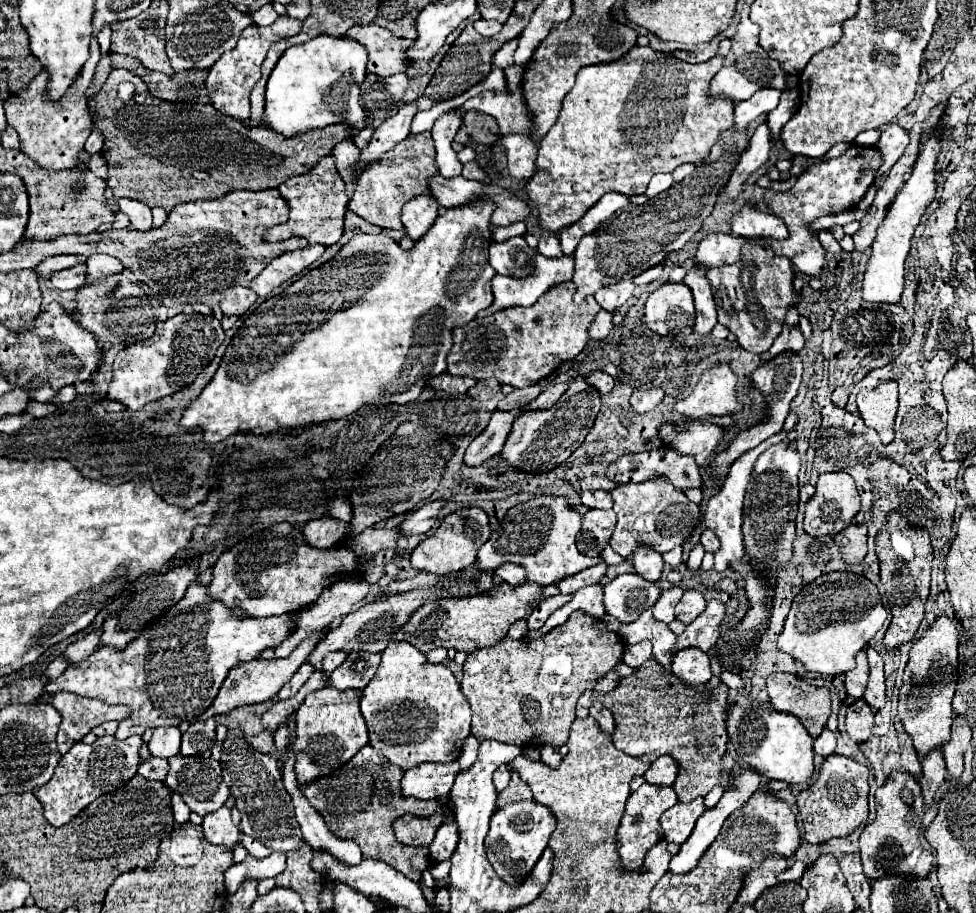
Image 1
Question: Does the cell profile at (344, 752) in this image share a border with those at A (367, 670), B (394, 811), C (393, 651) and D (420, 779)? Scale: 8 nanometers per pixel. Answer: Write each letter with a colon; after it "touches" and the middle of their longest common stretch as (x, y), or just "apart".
A: touches (344, 689)
B: touches (336, 771)
C: touches (363, 718)
D: apart

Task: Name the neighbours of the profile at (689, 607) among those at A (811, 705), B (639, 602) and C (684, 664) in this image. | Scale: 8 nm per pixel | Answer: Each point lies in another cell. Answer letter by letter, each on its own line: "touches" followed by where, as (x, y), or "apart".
A: apart
B: apart
C: apart

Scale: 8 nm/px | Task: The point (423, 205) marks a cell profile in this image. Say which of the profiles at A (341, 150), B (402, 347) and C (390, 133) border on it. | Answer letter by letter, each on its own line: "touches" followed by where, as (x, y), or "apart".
A: apart
B: touches (430, 227)
C: apart

